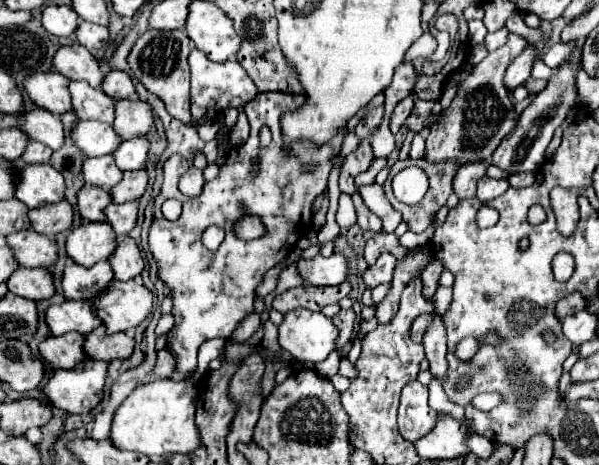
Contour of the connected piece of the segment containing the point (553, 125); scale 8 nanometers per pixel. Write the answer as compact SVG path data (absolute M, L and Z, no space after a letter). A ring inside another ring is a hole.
M577 47L573 51L573 55L567 59L567 63L559 65L553 73L553 77L549 79L549 85L545 91L541 91L533 103L519 115L519 123L517 127L509 133L509 137L505 137L501 141L501 145L497 147L497 151L493 153L491 163L497 165L501 171L515 175L515 173L523 173L523 171L537 171L539 165L545 159L545 149L553 137L553 131L563 123L571 103L577 97L575 91L575 73L579 69L579 57L581 57L581 47Z

